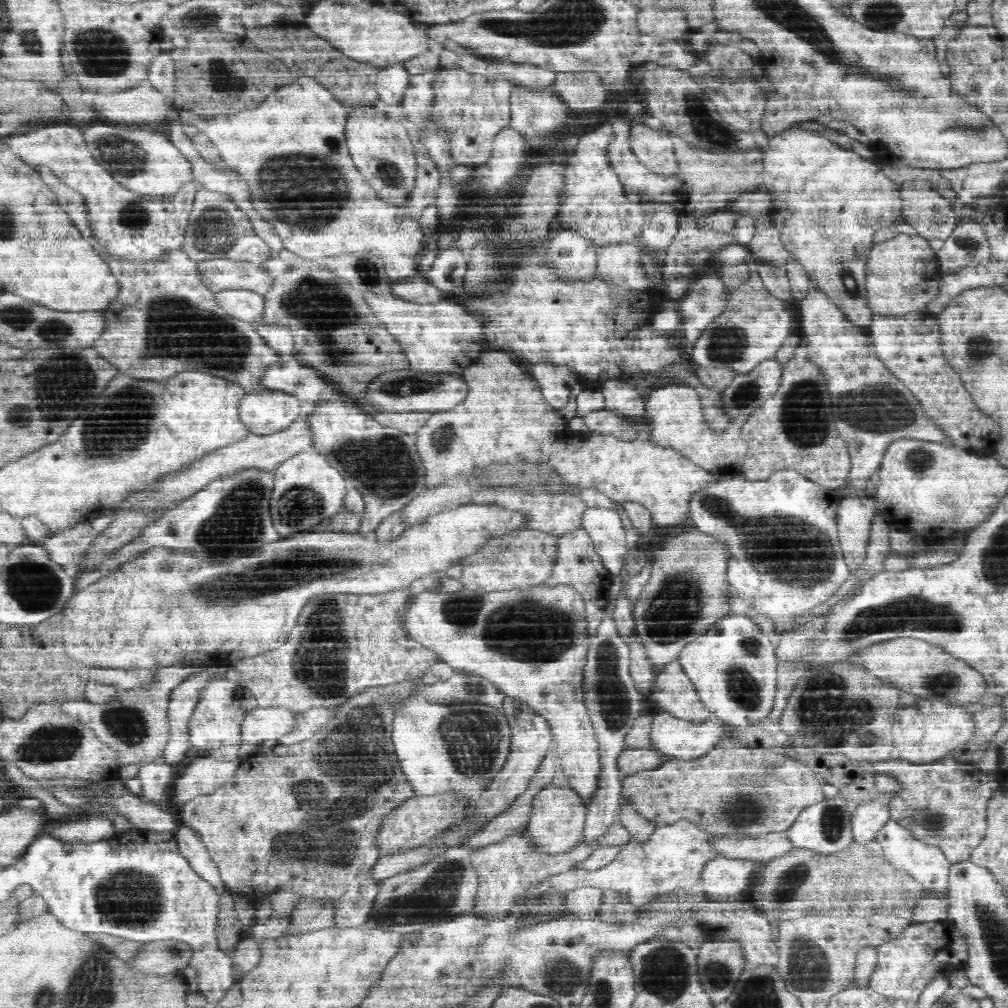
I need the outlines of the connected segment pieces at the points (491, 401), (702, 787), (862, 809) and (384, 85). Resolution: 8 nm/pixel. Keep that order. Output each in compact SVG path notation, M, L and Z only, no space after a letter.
M480 354L480 358L466 368L464 376L470 384L468 400L448 412L430 413L426 424L416 433L418 452L427 470L428 487L436 486L450 476L458 476L476 465L490 464L492 460L514 462L522 458L535 458L557 466L569 484L592 486L621 505L630 501L644 506L650 512L654 525L662 529L689 520L686 507L688 494L712 480L713 473L695 465L670 446L662 446L652 440L622 440L605 432L582 435L570 430L568 422L554 414L555 410L544 402L536 380L518 370L518 364L514 364L506 354Z
M732 738L722 739L720 744L706 756L689 760L676 758L664 764L662 768L624 776L619 809L622 810L622 807L630 805L639 818L654 822L657 826L668 825L682 818L692 819L702 829L719 832L719 834L731 834L732 838L756 837L768 832L787 831L800 818L804 810L825 799L822 790L824 783L812 769L800 761L792 760L780 760L778 772L763 782L761 779L767 772L767 765L778 758L776 751L746 748L746 746L739 746Z
M872 802L853 807L852 829L856 843L866 844L876 840L878 833L892 820L890 805Z
M402 64L380 68L376 84L377 94L380 94L379 102L386 102L386 105L402 102L410 84L410 74L404 68Z

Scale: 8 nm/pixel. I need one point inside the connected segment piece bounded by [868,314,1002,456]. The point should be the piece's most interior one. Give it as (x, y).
(901, 347)

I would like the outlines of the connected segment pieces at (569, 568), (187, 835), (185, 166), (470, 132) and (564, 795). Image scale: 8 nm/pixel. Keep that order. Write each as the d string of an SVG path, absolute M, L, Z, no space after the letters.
M580 527L556 536L554 566L544 583L548 586L568 584L582 593L591 635L596 632L596 628L600 624L600 618L602 618L602 612L609 604L610 598L607 596L607 591L613 579L612 574L606 571L606 568L602 565L600 557L596 556L590 535L586 529Z
M182 825L182 828L180 828L174 837L179 851L187 857L191 867L204 880L208 880L214 886L214 889L222 895L225 887L221 874L216 863L212 862L204 843L200 840L200 835L195 833L194 829Z
M92 122L84 130L84 140L90 154L96 160L98 148L98 164L114 176L116 182L140 194L156 194L168 196L176 194L190 178L193 166L184 158L184 154L168 140L164 132L158 132L156 126L126 126L126 124L104 124Z
M442 68L436 72L434 76L434 96L430 102L430 108L428 108L428 114L426 114L426 123L428 125L432 123L434 126L440 126L438 131L444 130L446 134L450 134L450 144L448 144L448 152L450 152L450 158L458 164L466 164L471 166L472 164L484 164L490 156L490 150L492 150L494 138L499 132L502 132L508 126L510 122L510 107L509 102L514 84L511 80L506 80L504 76L482 76L482 74L472 74L472 72L464 72L462 68Z
M557 780L550 783L532 798L531 807L527 831L534 837L535 842L548 848L549 852L566 852L583 836L587 818L586 800L569 785Z

